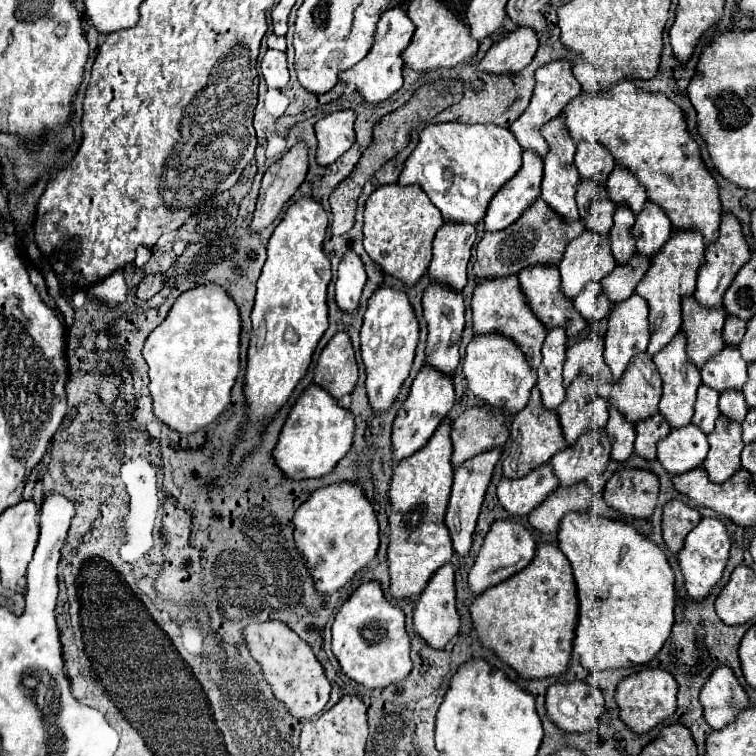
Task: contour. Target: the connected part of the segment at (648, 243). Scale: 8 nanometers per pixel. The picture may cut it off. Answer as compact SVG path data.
M647 201L643 213L637 215L635 229L631 231L637 243L637 253L651 259L669 239L671 239L671 221L659 209L659 205Z

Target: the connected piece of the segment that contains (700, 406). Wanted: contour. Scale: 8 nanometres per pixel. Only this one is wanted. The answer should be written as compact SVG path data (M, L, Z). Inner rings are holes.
M705 385L699 387L697 391L697 401L695 401L695 415L693 415L693 425L697 425L705 435L709 435L715 427L715 421L719 417L719 407L717 407L719 393L713 389L707 389Z

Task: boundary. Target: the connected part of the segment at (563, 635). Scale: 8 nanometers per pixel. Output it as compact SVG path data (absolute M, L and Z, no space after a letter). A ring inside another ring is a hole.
M541 545L523 573L481 593L469 611L483 647L511 665L519 677L545 679L559 677L569 667L577 609L577 589L567 557L555 545Z

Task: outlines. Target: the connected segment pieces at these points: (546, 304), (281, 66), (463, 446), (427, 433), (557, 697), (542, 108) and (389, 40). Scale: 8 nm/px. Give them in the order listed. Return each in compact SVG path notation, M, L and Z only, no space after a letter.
M547 265L545 267L531 267L531 269L523 269L519 273L519 285L525 295L525 301L531 307L531 311L535 313L535 317L545 325L545 329L549 331L555 327L563 327L567 337L577 337L587 327L587 321L575 311L573 303L561 293L559 283L561 283L561 277L559 277L557 267L547 267Z
M269 49L261 61L261 73L269 89L283 89L289 83L287 55L275 49Z
M487 407L467 409L451 429L453 441L453 457L451 463L457 469L461 463L477 457L479 453L491 451L495 447L503 447L509 435L505 427L507 415L503 411L489 411Z
M423 367L411 385L409 397L405 399L403 407L399 409L399 413L393 421L393 435L391 435L393 461L399 463L399 461L411 457L413 453L417 453L419 449L423 449L427 445L427 441L431 439L431 435L435 433L435 429L439 427L439 423L451 411L453 401L455 401L455 391L453 391L451 377L445 377L431 367Z
M557 683L545 695L547 717L563 733L587 733L597 727L605 713L601 689L595 683Z
M553 61L553 63L543 65L543 69L539 69L535 73L535 81L537 81L537 85L533 89L531 103L523 111L523 115L511 125L511 131L513 131L513 135L517 137L517 141L519 141L519 145L523 149L533 149L539 157L545 157L545 153L547 153L549 147L547 147L547 143L545 143L545 139L541 135L541 127L547 121L555 119L563 111L563 107L581 93L581 87L579 87L577 79L571 73L571 63L569 61Z
M401 7L387 9L377 23L373 47L357 65L339 73L339 81L351 83L355 87L355 91L359 91L367 103L381 103L381 101L389 99L395 91L399 91L403 87L401 53L409 45L413 31L415 31L415 25L411 23L411 19L407 17L407 13Z

